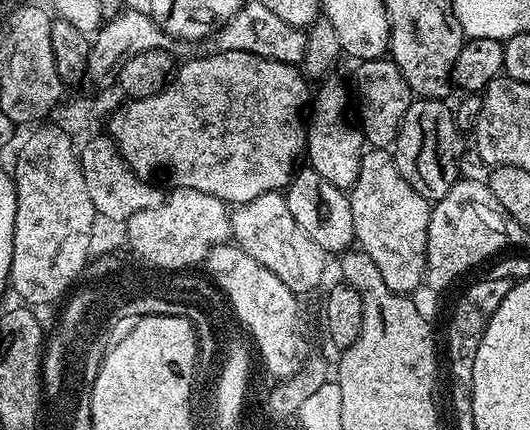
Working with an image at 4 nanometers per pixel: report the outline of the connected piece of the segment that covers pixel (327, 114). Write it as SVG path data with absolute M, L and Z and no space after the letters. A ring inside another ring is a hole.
M336 78L325 79L317 87L321 87L317 92L315 89L314 99L310 104L310 115L306 120L306 160L314 171L326 178L326 182L330 182L335 188L351 190L362 166L366 141L350 111L349 85L347 88L342 81L332 79Z

